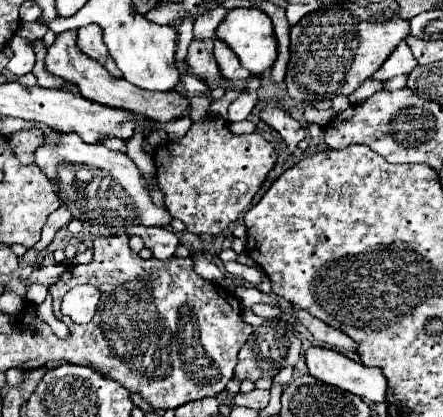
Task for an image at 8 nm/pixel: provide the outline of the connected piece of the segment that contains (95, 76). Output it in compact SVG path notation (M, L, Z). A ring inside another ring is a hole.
M73 29L57 35L53 45L47 49L47 59L45 59L47 71L51 71L53 75L59 75L65 81L77 85L79 93L89 101L109 105L109 107L117 107L117 109L129 109L131 113L141 113L147 119L161 121L161 123L183 117L183 111L189 107L189 101L185 97L181 97L177 91L155 93L155 91L139 89L139 87L127 83L125 79L115 79L113 75L107 73L107 69L103 69L103 65L99 65L99 61L83 55L83 51L77 47L75 37L77 37L77 31L73 31Z

